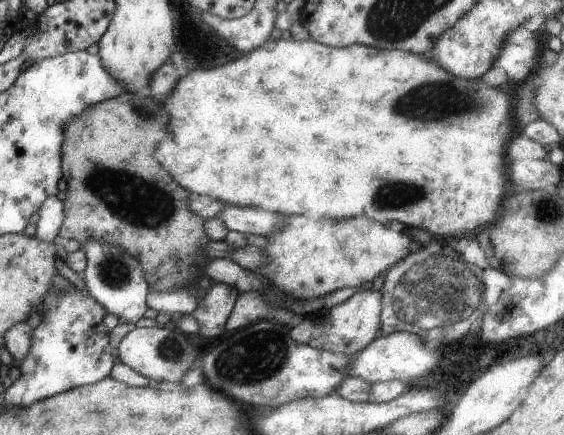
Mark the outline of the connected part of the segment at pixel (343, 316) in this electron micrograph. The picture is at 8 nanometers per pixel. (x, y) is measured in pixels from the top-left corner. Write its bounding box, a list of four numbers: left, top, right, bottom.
[289,286,383,356]

